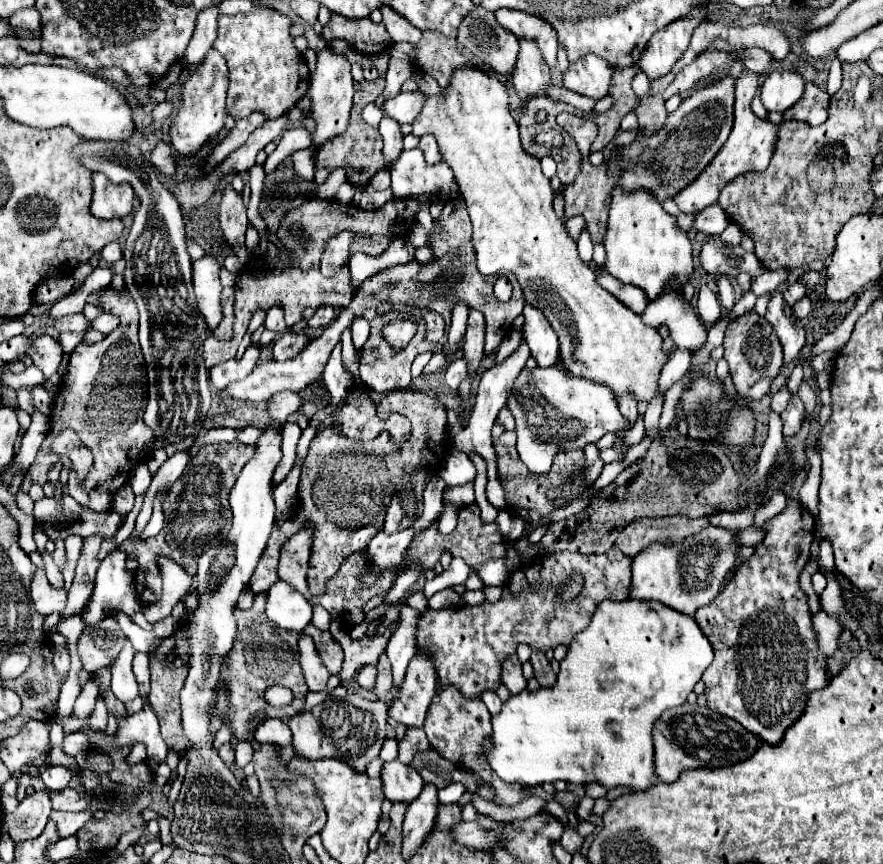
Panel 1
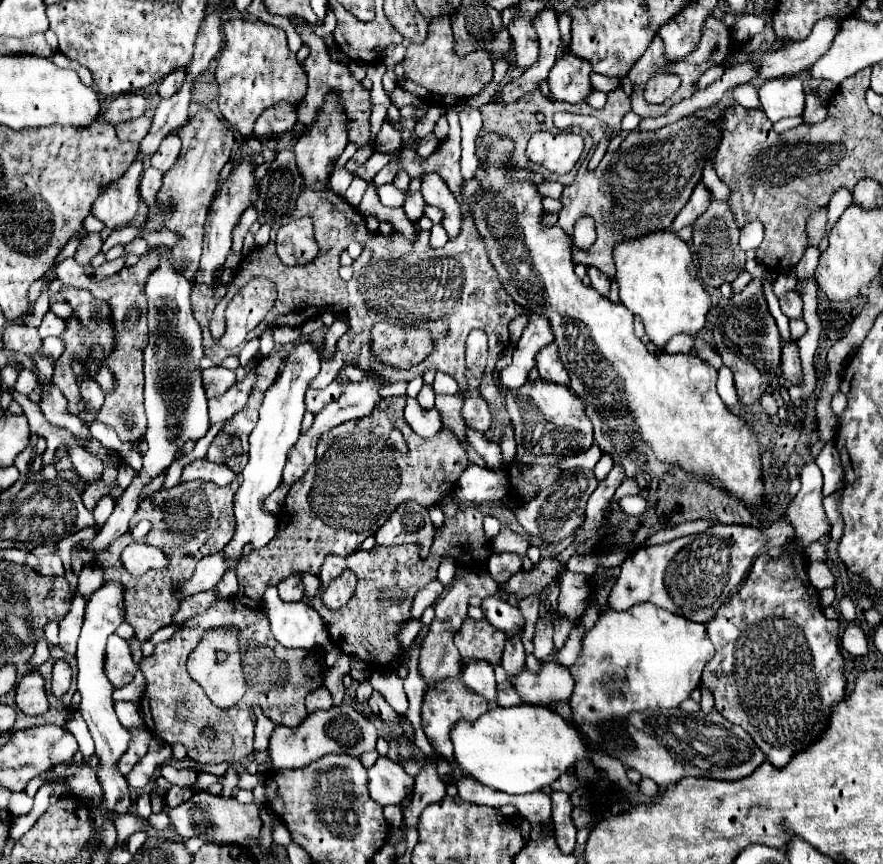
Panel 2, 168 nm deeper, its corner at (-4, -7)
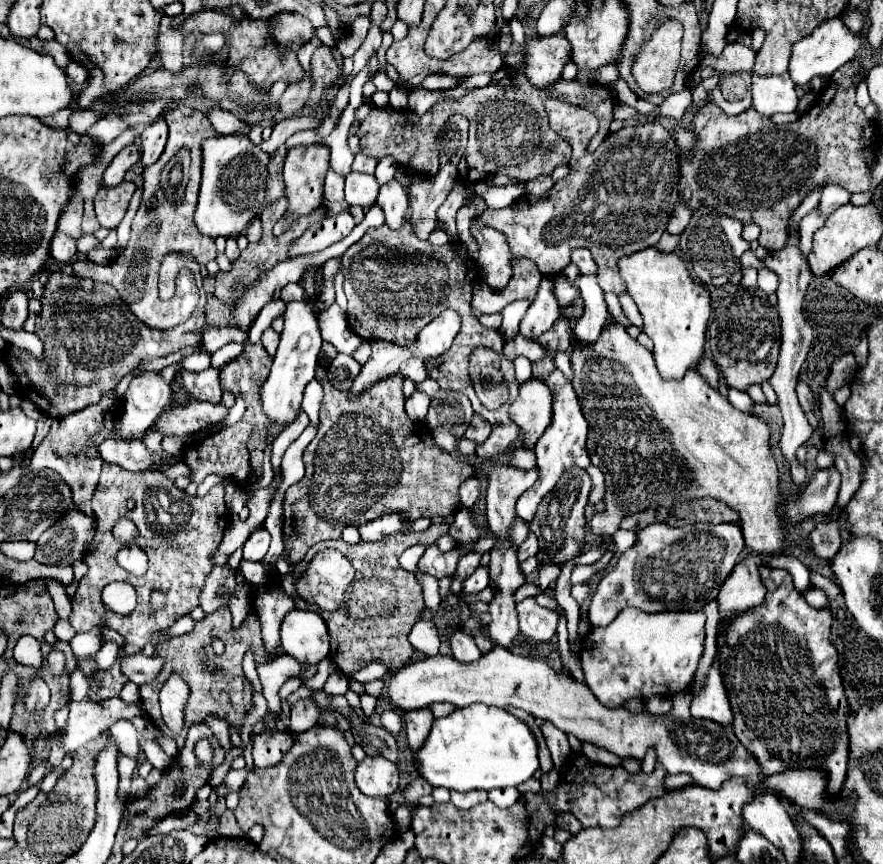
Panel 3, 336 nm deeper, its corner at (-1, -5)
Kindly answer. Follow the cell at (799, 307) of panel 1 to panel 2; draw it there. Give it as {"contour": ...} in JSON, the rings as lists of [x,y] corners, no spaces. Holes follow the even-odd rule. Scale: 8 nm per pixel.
{"contour":[[[788,291],[782,299],[780,299],[780,309],[788,319],[802,319],[802,299],[796,295],[796,291]]]}

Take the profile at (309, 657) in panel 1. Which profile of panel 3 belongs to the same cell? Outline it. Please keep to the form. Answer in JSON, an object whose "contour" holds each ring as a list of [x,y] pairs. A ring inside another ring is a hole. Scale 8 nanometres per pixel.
{"contour":[[[299,699],[299,701],[291,707],[289,729],[291,729],[291,731],[299,731],[299,733],[303,733],[303,731],[315,727],[319,717],[321,717],[319,707],[317,707],[311,699]]]}

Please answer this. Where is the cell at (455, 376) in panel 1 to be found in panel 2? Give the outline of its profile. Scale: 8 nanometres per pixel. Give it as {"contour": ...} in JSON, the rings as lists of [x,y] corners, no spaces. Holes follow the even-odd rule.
{"contour":[[[436,373],[436,379],[434,379],[434,391],[436,391],[436,393],[456,395],[456,393],[458,393],[458,383],[456,383],[456,379],[452,379],[452,375]]]}

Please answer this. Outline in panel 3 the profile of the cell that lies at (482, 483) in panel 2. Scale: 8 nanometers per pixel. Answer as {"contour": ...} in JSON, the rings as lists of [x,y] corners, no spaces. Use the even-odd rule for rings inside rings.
{"contour":[[[469,477],[469,479],[461,485],[459,495],[461,495],[461,505],[467,507],[467,509],[471,509],[473,503],[477,501],[477,497],[479,497],[479,481],[477,481],[475,477]]]}

